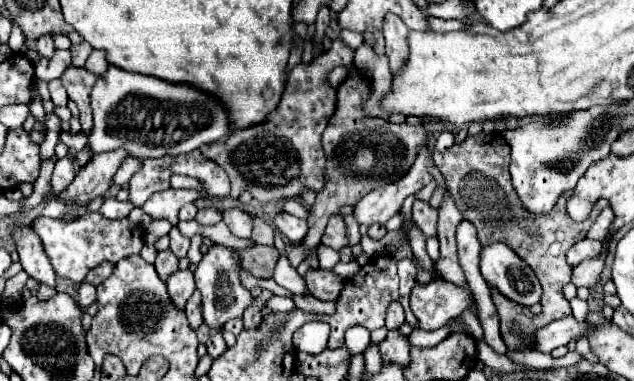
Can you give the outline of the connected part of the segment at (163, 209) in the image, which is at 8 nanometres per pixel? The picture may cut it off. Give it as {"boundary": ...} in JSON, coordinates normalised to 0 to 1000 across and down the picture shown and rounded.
{"boundary":[[[257,499],[257,504],[248,504],[241,509],[229,535],[226,535],[226,551],[241,572],[241,577],[267,577],[270,593],[279,593],[282,572],[282,551],[289,535],[295,530],[308,530],[314,520],[314,504],[311,499]]]}

